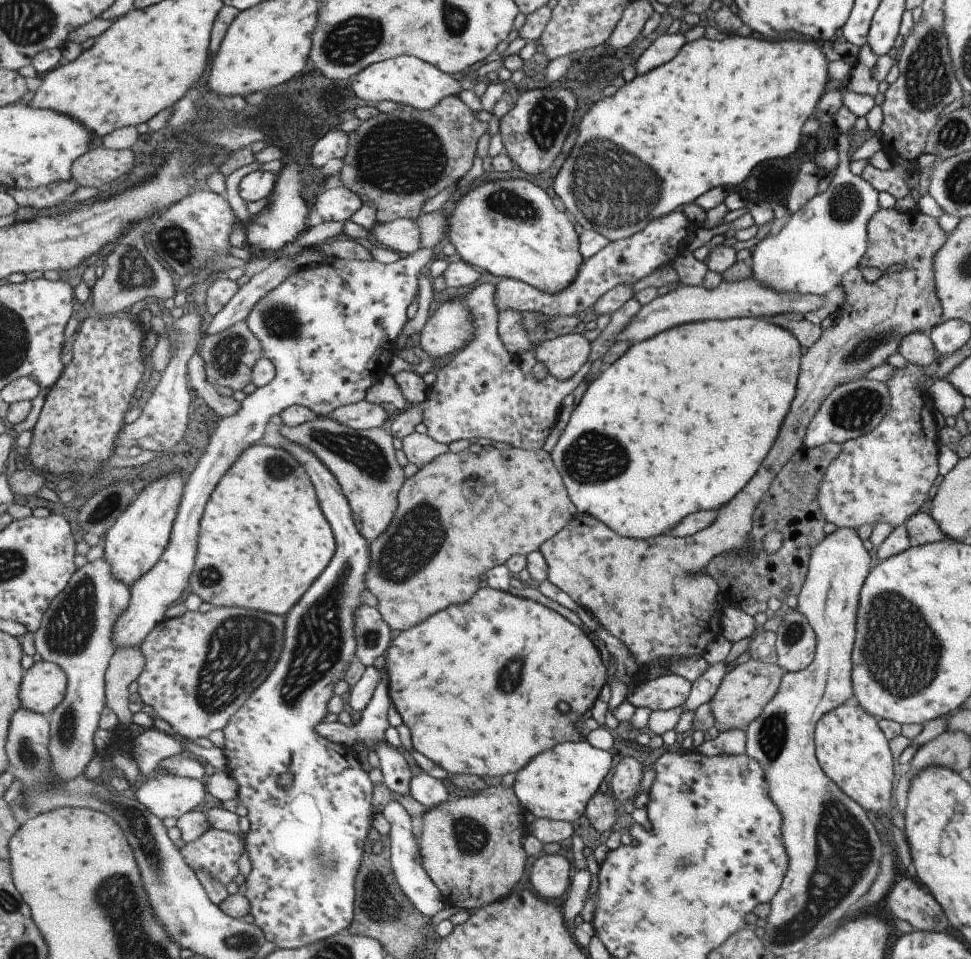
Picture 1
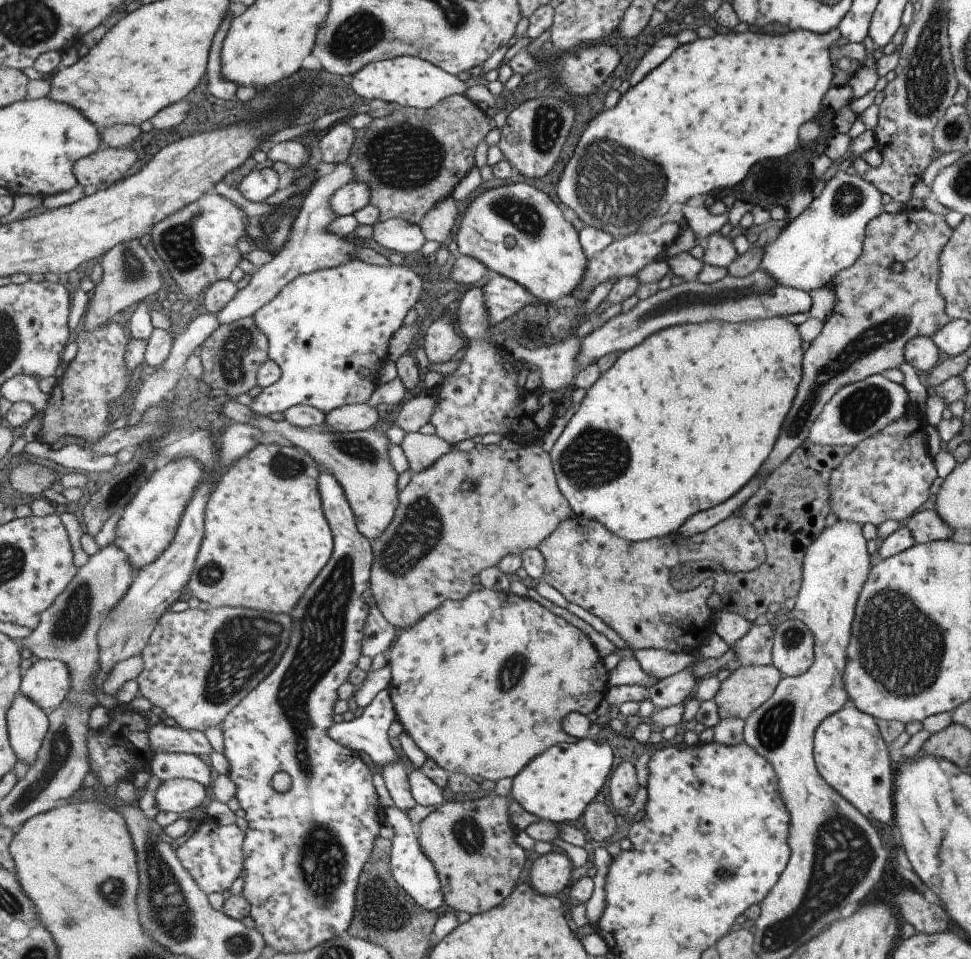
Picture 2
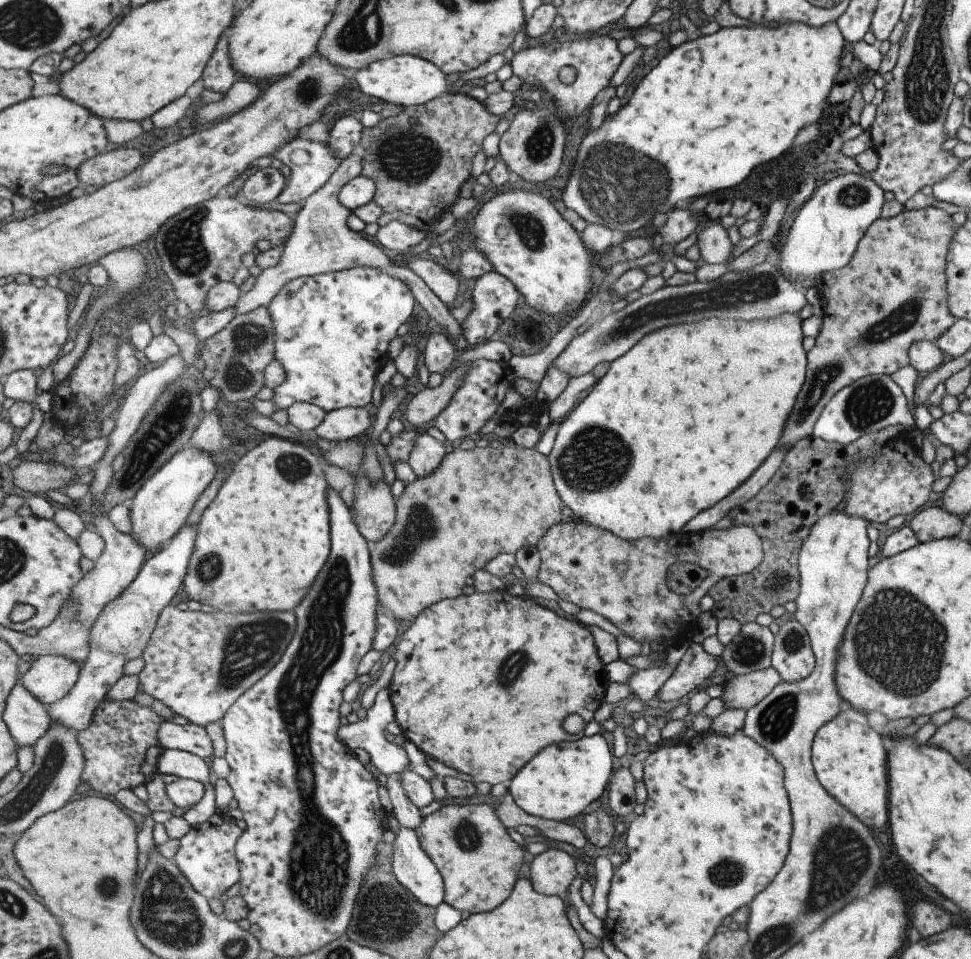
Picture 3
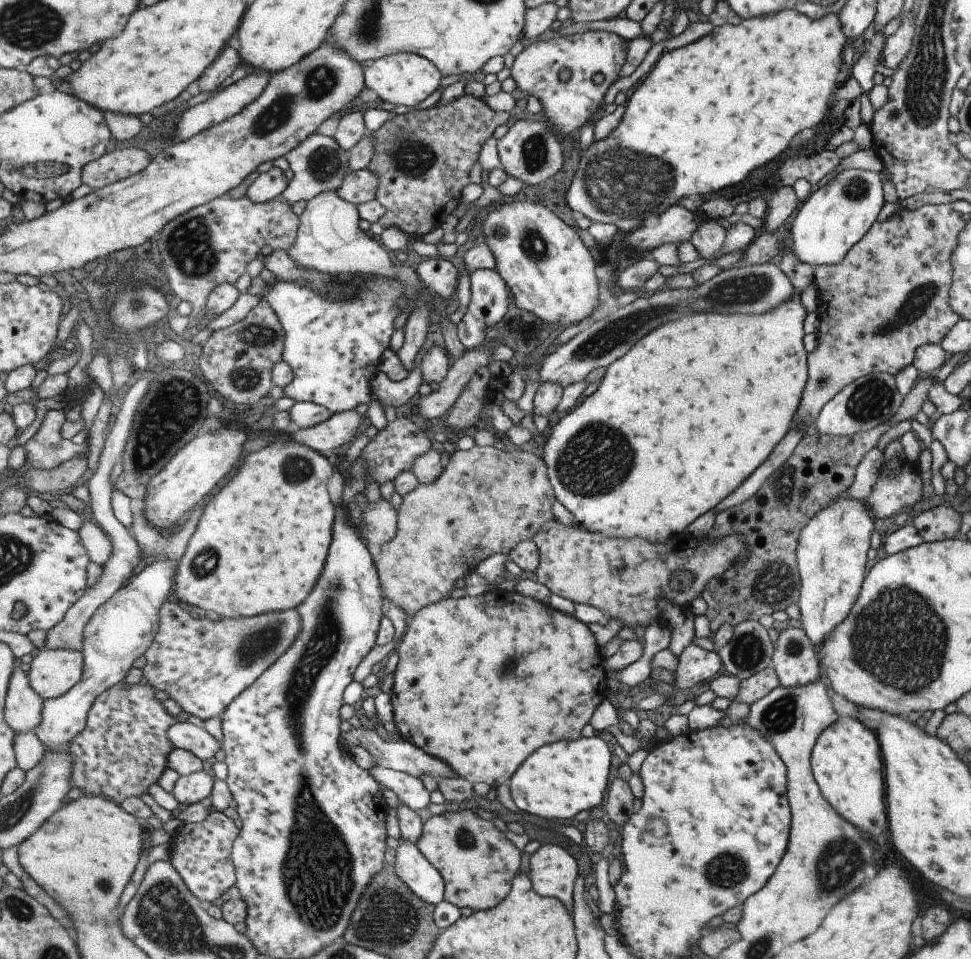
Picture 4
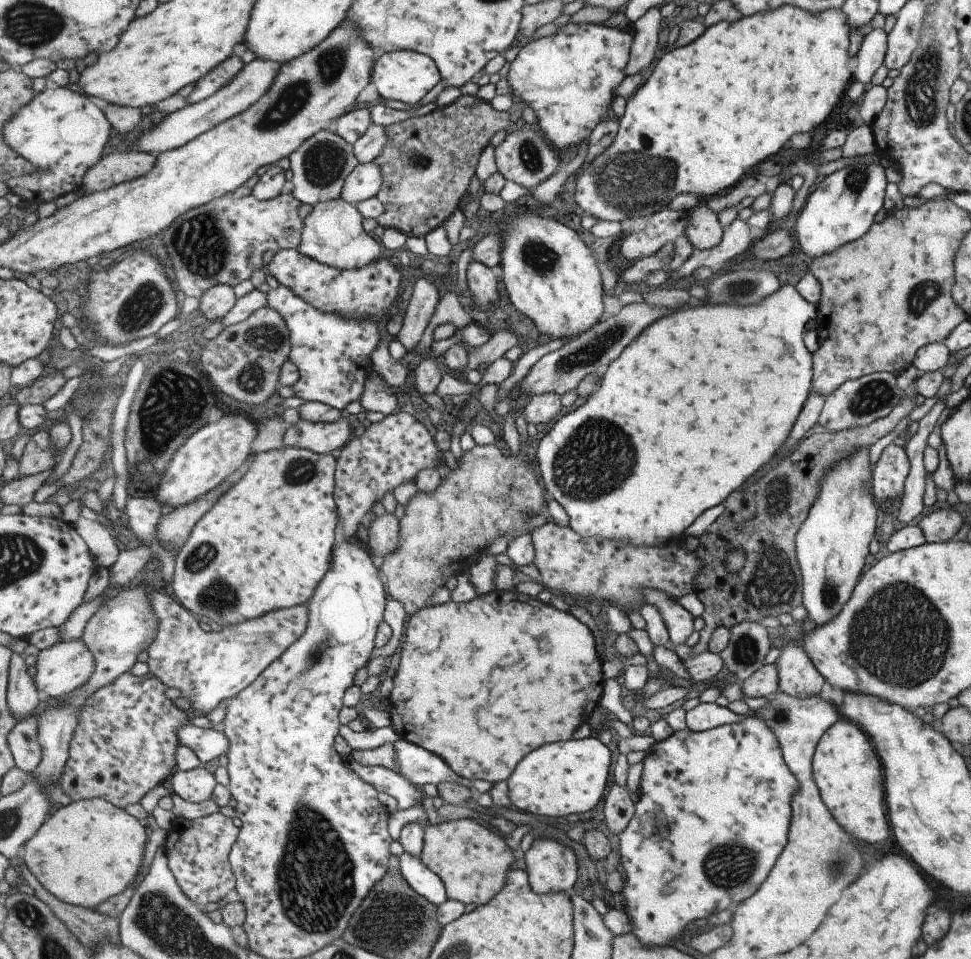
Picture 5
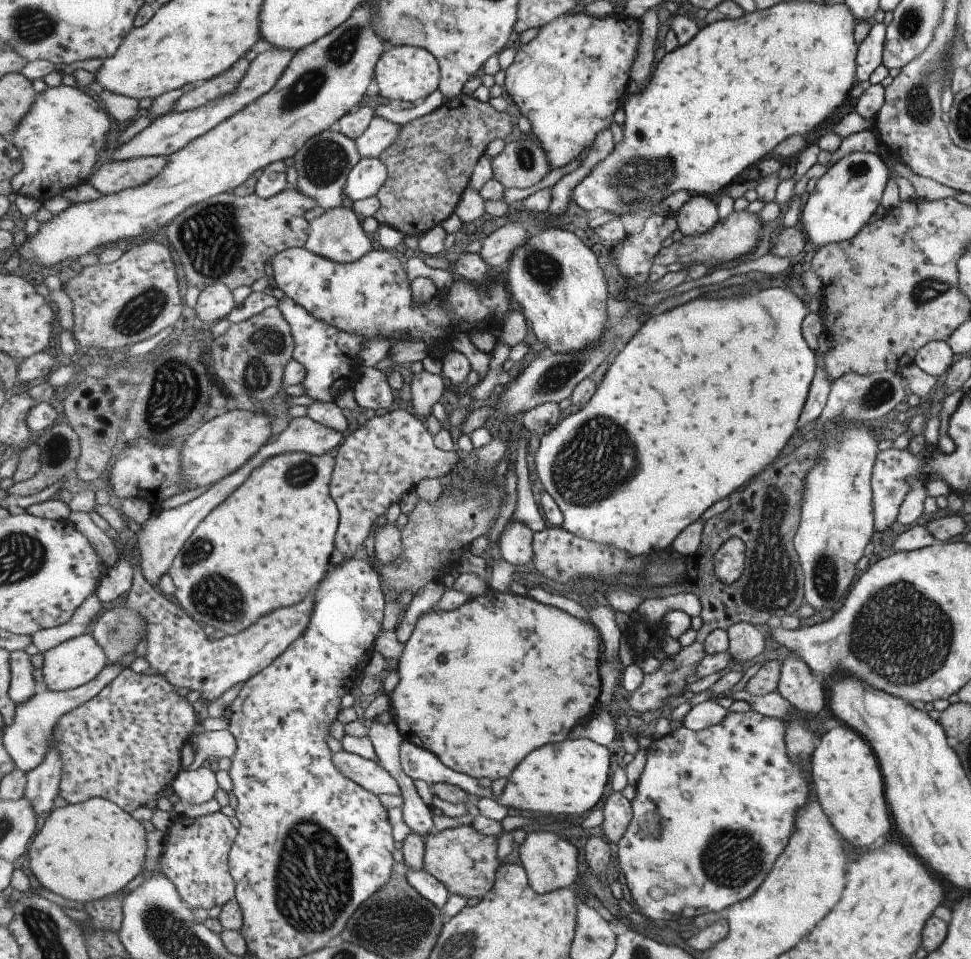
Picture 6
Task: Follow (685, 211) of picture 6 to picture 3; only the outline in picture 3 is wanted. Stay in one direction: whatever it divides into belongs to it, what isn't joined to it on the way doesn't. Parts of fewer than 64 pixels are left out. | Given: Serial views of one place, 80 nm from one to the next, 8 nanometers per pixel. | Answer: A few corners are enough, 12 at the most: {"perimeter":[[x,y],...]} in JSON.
{"perimeter":[[719,222],[696,234],[696,245],[705,263],[727,264],[731,248]]}

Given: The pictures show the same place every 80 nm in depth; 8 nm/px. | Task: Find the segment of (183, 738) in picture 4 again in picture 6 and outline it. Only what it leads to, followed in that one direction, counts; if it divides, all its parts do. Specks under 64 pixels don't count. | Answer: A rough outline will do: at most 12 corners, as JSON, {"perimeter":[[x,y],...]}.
{"perimeter":[[198,730],[189,738],[195,746],[197,770],[211,756],[230,760],[237,740],[227,730]]}

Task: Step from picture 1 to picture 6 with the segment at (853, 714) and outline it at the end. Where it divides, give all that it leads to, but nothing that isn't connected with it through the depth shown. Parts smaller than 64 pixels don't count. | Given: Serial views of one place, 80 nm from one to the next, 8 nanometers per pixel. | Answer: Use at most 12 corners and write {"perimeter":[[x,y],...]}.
{"perimeter":[[834,722],[809,759],[838,837],[867,848],[889,832],[880,768]]}

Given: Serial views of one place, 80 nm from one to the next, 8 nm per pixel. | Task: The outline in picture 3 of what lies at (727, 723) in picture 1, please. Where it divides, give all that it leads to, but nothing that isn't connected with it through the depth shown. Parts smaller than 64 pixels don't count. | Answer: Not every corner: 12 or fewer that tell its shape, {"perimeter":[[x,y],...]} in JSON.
{"perimeter":[[771,666],[727,675],[726,709],[746,712],[780,682]]}

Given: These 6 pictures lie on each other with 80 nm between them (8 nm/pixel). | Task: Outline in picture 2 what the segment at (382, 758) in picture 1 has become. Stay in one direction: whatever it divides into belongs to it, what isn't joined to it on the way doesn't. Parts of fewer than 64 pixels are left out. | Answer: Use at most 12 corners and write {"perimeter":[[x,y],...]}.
{"perimeter":[[402,763],[382,768],[394,806],[409,812],[417,806],[409,773]]}

